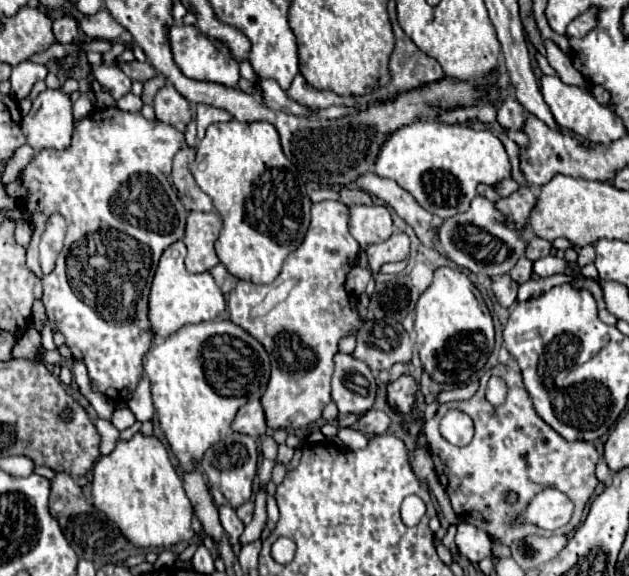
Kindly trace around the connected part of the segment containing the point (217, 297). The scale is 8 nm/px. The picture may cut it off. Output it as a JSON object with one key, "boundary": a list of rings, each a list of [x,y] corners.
{"boundary":[[[175,242],[163,252],[161,262],[157,266],[157,272],[151,284],[151,294],[149,294],[149,324],[155,338],[165,338],[185,324],[215,320],[225,312],[223,292],[219,290],[211,274],[209,272],[189,274],[183,264],[185,254],[187,254],[185,244]]]}

